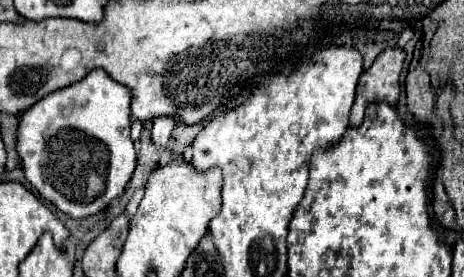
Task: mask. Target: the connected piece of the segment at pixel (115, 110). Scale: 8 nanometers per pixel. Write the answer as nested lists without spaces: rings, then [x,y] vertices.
[[[92,70],[84,80],[70,88],[56,90],[44,100],[28,108],[18,124],[18,154],[22,158],[26,180],[52,202],[58,210],[72,218],[98,214],[106,204],[120,196],[136,170],[136,150],[130,138],[130,90],[112,80],[104,70]]]

